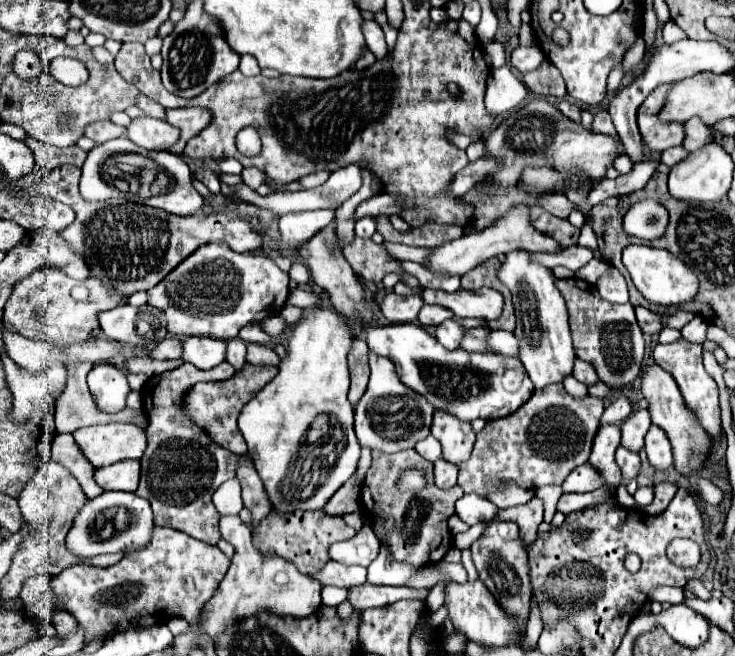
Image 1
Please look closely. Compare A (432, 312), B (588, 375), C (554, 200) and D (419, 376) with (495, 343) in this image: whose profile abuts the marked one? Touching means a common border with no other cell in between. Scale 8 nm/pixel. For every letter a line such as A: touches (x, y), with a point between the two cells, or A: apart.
A: apart
B: apart
C: apart
D: touches (501, 355)

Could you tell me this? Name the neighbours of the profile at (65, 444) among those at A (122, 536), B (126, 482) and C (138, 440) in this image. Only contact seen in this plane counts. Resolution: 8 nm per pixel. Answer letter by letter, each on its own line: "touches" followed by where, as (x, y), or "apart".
A: touches (96, 496)
B: touches (96, 482)
C: touches (81, 452)

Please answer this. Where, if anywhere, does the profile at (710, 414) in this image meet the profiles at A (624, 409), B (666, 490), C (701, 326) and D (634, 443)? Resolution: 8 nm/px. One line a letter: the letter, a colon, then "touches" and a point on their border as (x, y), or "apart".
A: apart
B: apart
C: touches (691, 341)
D: apart

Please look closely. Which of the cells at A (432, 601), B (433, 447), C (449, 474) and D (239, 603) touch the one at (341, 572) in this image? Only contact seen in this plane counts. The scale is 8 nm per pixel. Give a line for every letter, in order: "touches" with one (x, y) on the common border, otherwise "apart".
A: apart
B: apart
C: apart
D: touches (318, 580)

